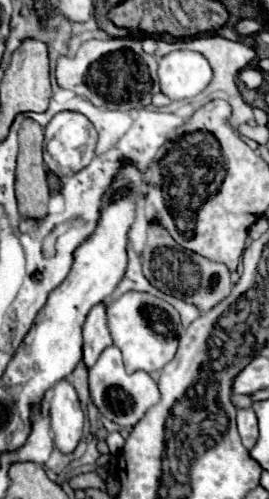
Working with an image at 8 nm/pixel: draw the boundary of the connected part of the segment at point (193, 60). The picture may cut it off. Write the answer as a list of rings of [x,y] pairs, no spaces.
[[[172,51],[158,63],[162,93],[176,101],[198,95],[212,79],[210,63],[196,51]]]

